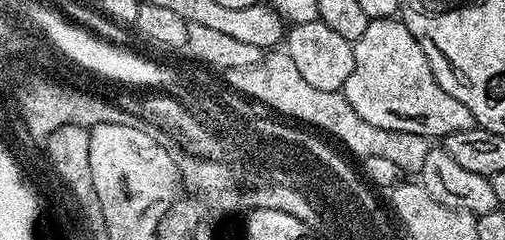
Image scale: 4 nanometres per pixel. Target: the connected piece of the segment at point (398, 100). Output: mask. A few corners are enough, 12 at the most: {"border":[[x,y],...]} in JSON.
{"border":[[400,17],[353,43],[347,104],[375,128],[474,129]]}

